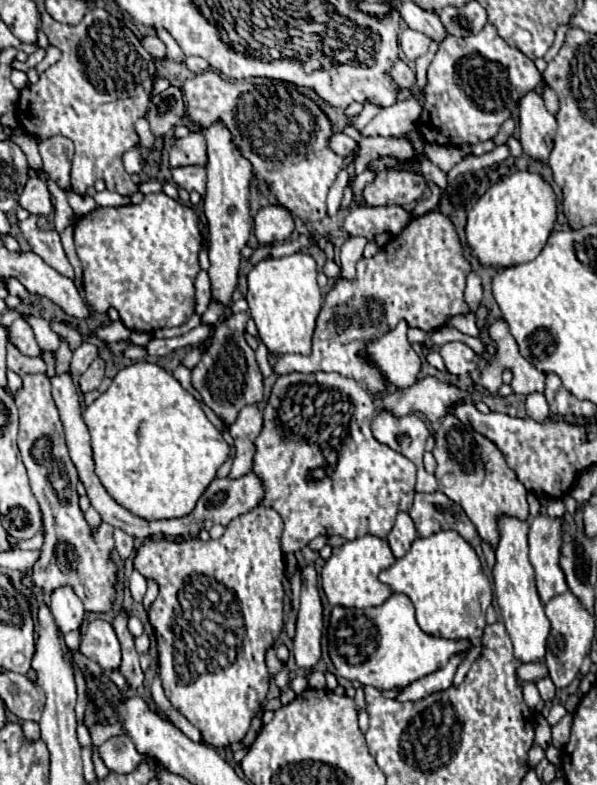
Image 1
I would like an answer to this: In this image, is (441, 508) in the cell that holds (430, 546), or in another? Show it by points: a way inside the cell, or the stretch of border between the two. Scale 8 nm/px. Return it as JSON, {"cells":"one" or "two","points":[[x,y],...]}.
{"cells":"two","points":[[418,536],[430,537],[435,533],[439,533],[439,531],[452,529],[457,531],[463,539],[471,543]]}

